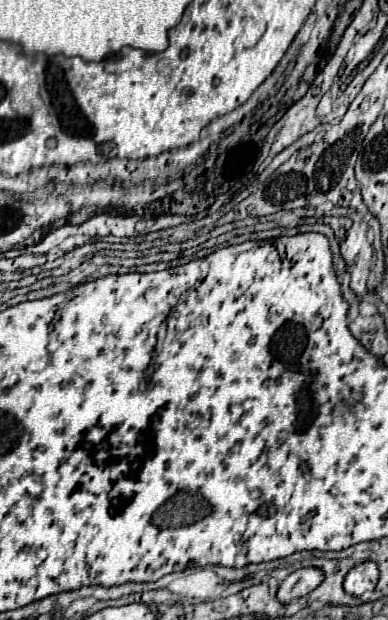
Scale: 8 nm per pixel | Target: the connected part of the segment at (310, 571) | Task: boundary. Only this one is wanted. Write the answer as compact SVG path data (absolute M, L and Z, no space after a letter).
M300 568L296 572L292 572L278 588L276 598L282 604L292 602L294 598L302 598L308 592L312 592L320 582L324 580L324 572L320 572L318 568Z

